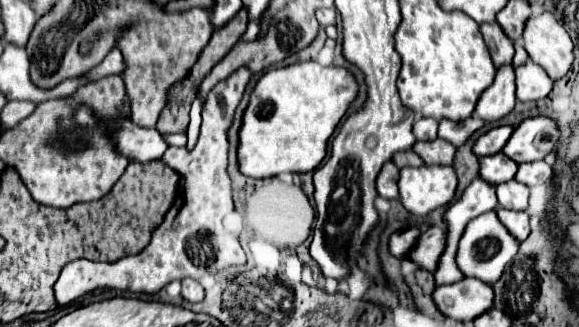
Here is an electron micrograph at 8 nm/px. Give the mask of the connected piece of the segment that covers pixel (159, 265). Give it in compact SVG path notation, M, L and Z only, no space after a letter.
M239 68L211 90L203 108L199 142L191 152L187 152L187 148L167 148L161 160L181 174L179 186L183 202L181 206L173 204L173 208L165 214L163 224L153 232L153 240L147 244L147 248L137 256L127 256L113 264L89 260L69 262L55 284L55 298L61 306L75 302L87 292L103 288L133 294L157 294L163 286L167 286L173 280L183 280L187 276L199 280L205 274L219 274L231 266L247 264L247 256L239 244L239 238L235 234L225 232L225 228L221 226L223 218L235 210L231 176L227 174L227 130L233 124L233 114L243 98L249 80L251 72Z

